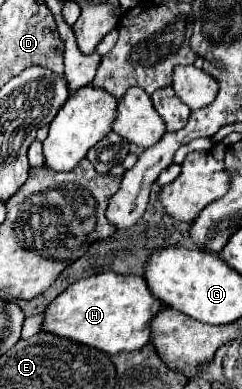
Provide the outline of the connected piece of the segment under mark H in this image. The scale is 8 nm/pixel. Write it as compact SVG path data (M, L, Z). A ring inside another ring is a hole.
M102 272L68 286L48 308L42 330L82 342L108 354L132 352L150 342L150 322L164 304L150 294L142 274Z

